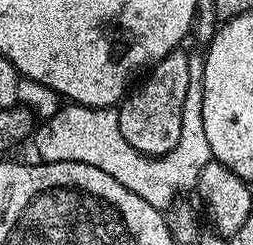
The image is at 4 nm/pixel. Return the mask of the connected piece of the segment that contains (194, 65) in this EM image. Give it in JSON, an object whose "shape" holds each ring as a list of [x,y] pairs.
{"shape":[[[189,53],[192,79],[190,92],[186,92],[186,104],[182,108],[182,136],[169,154],[161,158],[148,158],[126,144],[122,128],[118,128],[118,113],[102,106],[78,106],[64,104],[44,123],[35,127],[31,145],[36,145],[36,158],[41,162],[77,162],[90,164],[90,168],[102,168],[106,176],[114,176],[122,188],[130,188],[134,196],[142,196],[161,212],[167,211],[177,201],[183,190],[190,191],[197,185],[204,165],[212,158],[210,144],[206,144],[206,127],[202,125],[202,92],[204,91],[204,54]]]}

